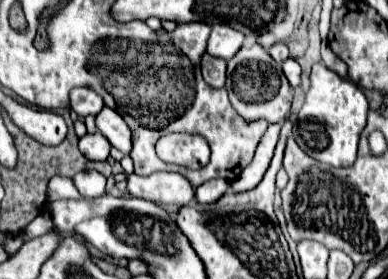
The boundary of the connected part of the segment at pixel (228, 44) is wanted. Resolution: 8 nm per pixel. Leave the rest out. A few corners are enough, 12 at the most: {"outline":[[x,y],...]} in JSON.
{"outline":[[218,23],[208,39],[212,57],[230,59],[244,35]]}

